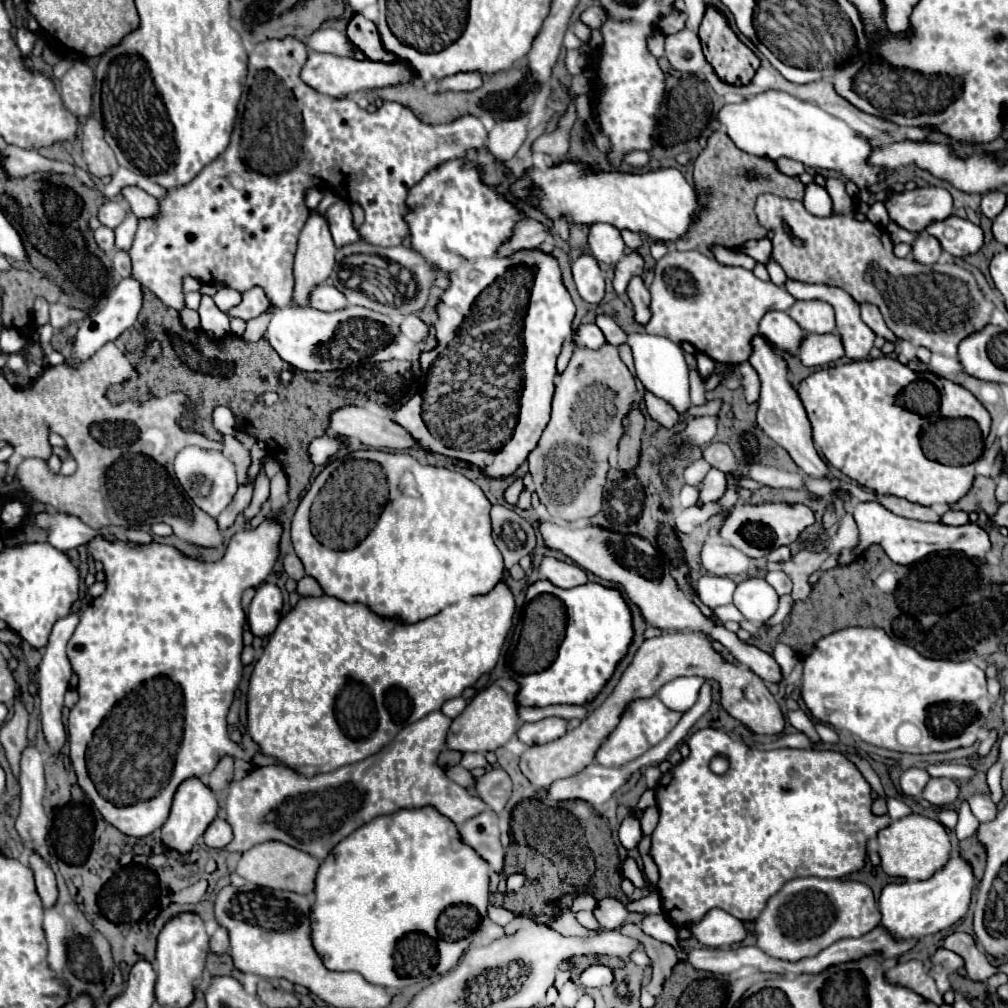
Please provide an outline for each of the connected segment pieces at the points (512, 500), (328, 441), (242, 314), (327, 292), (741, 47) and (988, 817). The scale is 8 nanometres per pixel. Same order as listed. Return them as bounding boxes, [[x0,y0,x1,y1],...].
[[504,479,523,505],[308,435,348,465],[230,287,270,321],[308,283,348,311],[700,5,760,85],[968,795,998,823]]

